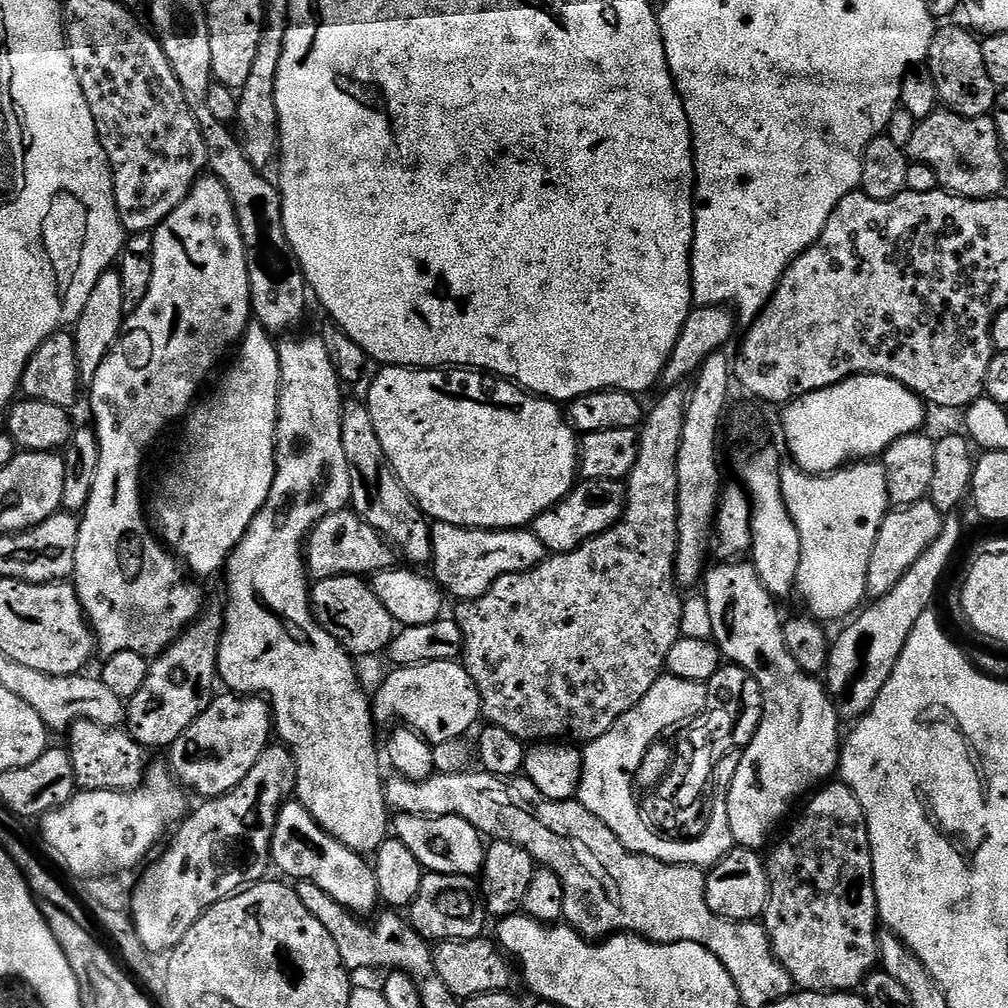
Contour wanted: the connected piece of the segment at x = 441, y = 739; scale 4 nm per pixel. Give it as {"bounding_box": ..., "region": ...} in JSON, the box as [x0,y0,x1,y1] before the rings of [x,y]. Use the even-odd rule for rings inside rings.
{"bounding_box":[370,660,481,745],"region":[[[443,660],[391,670],[370,700],[377,725],[399,722],[405,728],[413,728],[431,745],[459,740],[477,727],[476,720],[481,719],[480,695],[463,663]]]}

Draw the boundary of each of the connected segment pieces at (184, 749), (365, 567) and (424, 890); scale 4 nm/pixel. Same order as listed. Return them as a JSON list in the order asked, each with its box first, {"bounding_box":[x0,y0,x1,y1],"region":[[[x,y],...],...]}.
[{"bounding_box":[166,694,274,798],"region":[[[243,694],[217,695],[212,703],[204,709],[203,714],[177,738],[172,747],[167,749],[166,763],[173,776],[189,793],[197,792],[200,798],[225,796],[258,762],[258,758],[269,747],[274,736],[274,717],[269,701],[260,696]]]},{"bounding_box":[302,510,394,580],"region":[[[351,510],[331,512],[312,527],[302,549],[309,577],[325,580],[335,576],[358,576],[383,572],[393,567],[394,549],[361,516]]]},{"bounding_box":[410,871,486,942],"region":[[[425,871],[422,886],[410,909],[410,923],[418,935],[429,942],[474,940],[485,935],[484,920],[486,909],[480,885],[473,877]]]}]

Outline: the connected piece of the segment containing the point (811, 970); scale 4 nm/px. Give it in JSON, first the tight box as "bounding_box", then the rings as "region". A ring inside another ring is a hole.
{"bounding_box":[762,782,880,992],"region":[[[843,782],[825,783],[811,793],[808,802],[804,813],[793,822],[792,829],[776,845],[771,845],[772,853],[767,853],[768,905],[762,923],[772,939],[772,952],[780,959],[797,989],[851,992],[863,985],[880,958],[868,819],[856,795]]]}

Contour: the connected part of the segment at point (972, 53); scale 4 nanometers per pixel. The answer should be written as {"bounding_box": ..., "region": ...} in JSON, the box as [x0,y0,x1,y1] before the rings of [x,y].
{"bounding_box":[926,22,998,116],"region":[[[956,22],[945,23],[948,24],[945,28],[944,25],[937,27],[928,51],[926,67],[934,78],[936,99],[947,111],[959,116],[988,116],[996,107],[998,89],[994,82],[990,82],[990,74],[986,74],[981,37],[967,27],[959,28],[952,23]]]}

